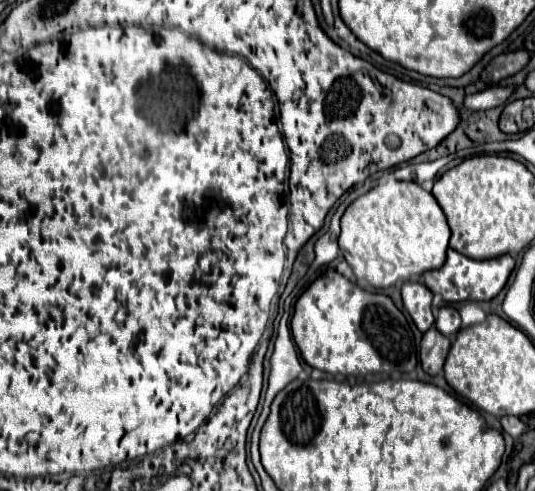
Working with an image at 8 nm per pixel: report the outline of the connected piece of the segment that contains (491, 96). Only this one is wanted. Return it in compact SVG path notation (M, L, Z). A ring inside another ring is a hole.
M494 85L494 87L488 87L476 95L468 95L464 105L468 109L492 109L492 107L498 107L498 105L504 105L508 101L508 97L514 93L514 87L508 85L508 87L500 87L500 85Z

